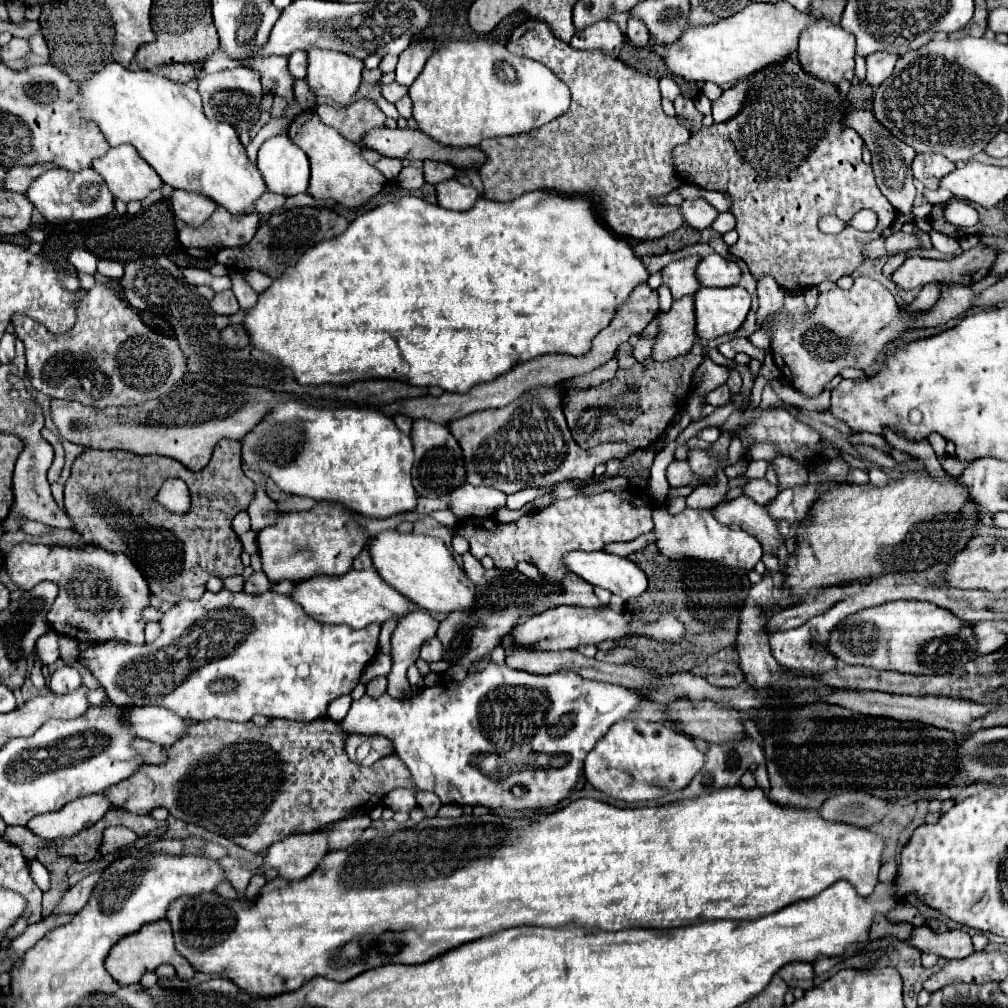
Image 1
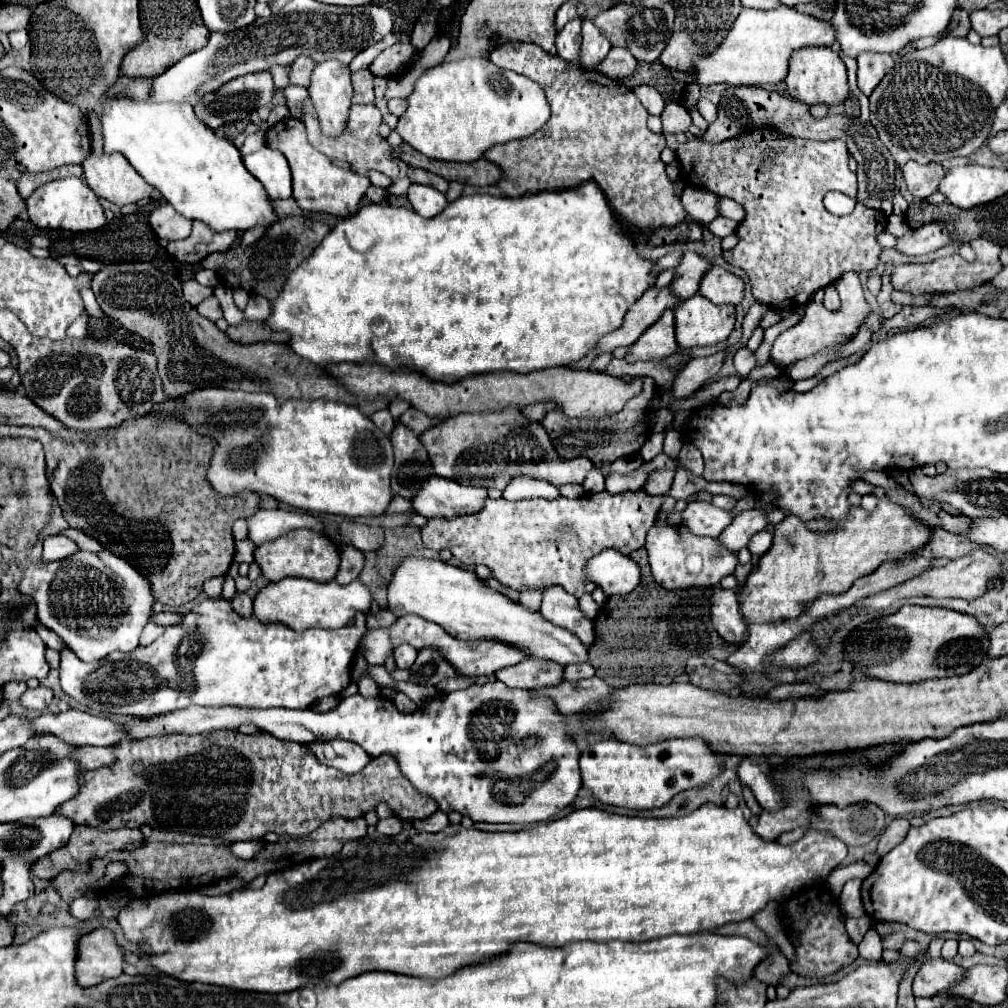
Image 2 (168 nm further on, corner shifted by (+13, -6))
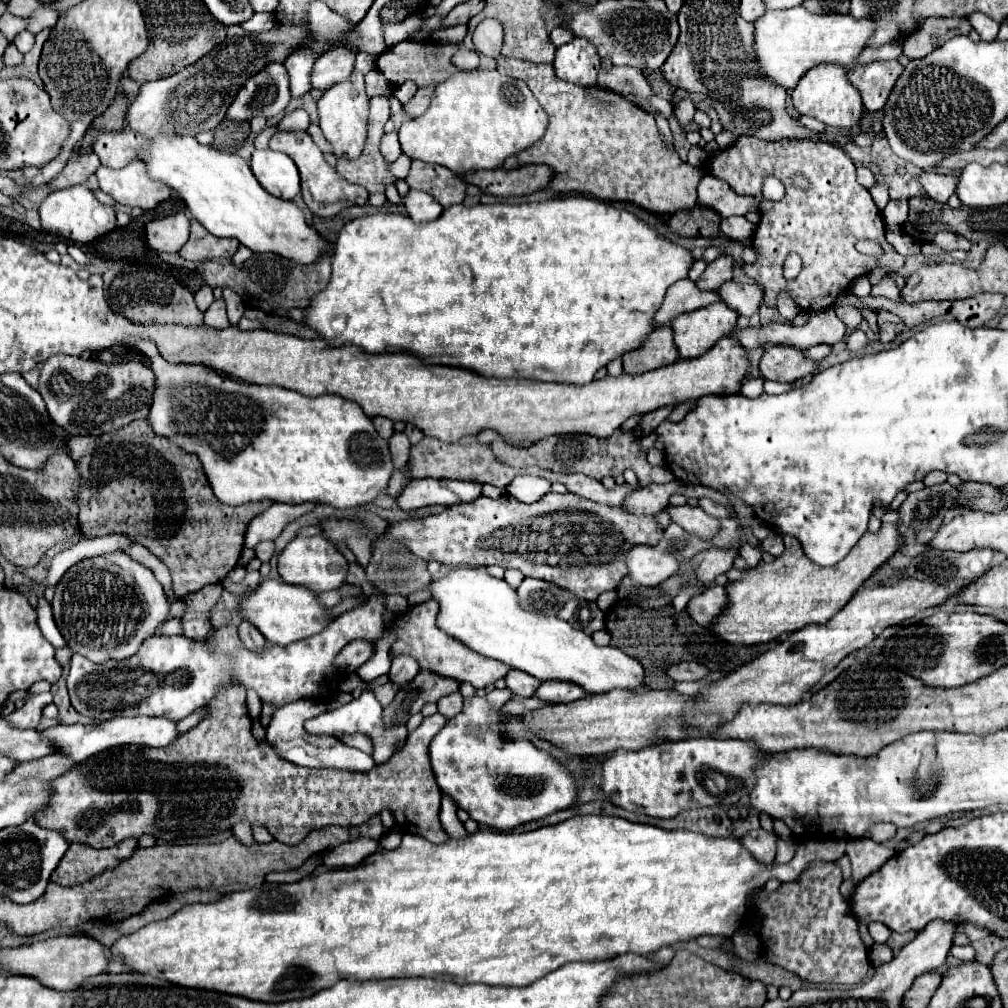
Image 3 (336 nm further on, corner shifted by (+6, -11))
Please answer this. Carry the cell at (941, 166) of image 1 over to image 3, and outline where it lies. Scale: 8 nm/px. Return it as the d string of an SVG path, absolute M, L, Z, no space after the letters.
M922 172L920 182L924 186L924 192L936 200L936 202L948 202L948 198L954 194L958 176L954 174L936 174L936 172Z

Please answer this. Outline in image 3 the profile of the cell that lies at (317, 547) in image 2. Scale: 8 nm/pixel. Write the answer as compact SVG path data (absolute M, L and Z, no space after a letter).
M296 536L278 556L278 572L286 584L304 586L310 592L320 594L326 590L338 590L344 584L348 574L348 562L338 550L338 546L328 542L324 536L308 536L308 538Z

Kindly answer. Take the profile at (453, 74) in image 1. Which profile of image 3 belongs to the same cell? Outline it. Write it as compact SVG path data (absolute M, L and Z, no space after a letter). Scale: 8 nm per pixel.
M460 70L448 80L436 84L430 108L420 118L404 122L398 130L398 136L402 152L412 160L418 158L430 164L440 164L450 168L452 172L476 172L496 170L508 156L528 150L544 136L546 124L546 112L542 112L542 106L522 80L502 76L498 70Z

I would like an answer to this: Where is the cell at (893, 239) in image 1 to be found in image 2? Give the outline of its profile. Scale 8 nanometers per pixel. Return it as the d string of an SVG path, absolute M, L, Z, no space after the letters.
M929 223L919 229L907 231L903 237L897 239L895 249L903 255L925 255L949 243L949 231L943 223Z

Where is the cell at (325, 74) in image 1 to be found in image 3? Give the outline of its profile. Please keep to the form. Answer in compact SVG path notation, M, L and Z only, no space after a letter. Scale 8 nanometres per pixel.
M358 52L352 76L346 82L332 86L318 100L320 128L324 132L324 138L332 144L332 150L338 158L356 160L362 154L362 148L366 142L366 120L368 120L368 102L370 102L370 98L366 96L366 90L364 90L364 76L366 76L366 72L376 68L376 60L378 60L378 56Z

